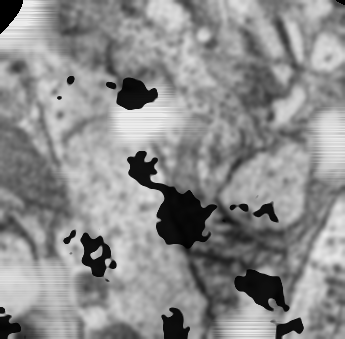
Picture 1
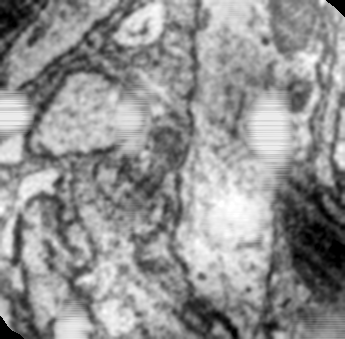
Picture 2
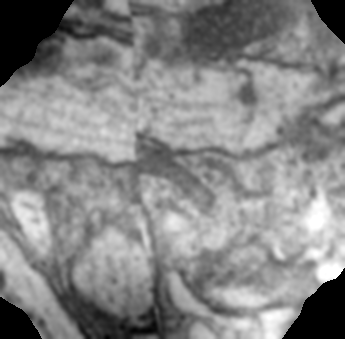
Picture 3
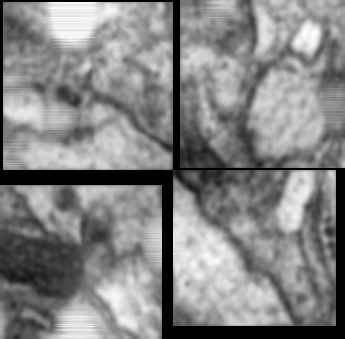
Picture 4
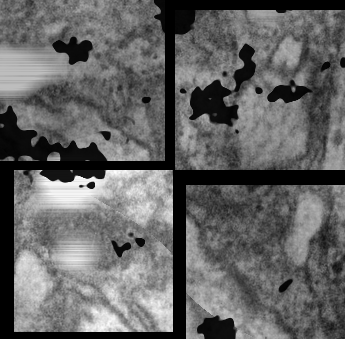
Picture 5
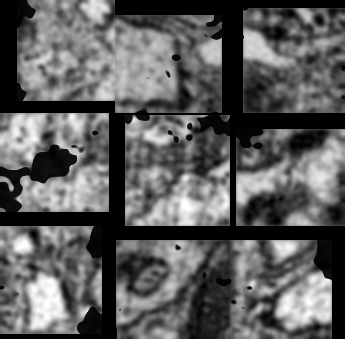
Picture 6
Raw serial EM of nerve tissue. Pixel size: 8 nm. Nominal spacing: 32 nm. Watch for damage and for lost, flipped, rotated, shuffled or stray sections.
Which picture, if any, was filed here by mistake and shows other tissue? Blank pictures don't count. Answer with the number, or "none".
none

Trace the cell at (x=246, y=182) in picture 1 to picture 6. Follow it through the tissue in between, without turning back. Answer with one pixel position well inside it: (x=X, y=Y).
(x=132, y=63)

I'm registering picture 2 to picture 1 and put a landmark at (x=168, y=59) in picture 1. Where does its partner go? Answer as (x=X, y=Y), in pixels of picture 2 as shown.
(x=132, y=273)

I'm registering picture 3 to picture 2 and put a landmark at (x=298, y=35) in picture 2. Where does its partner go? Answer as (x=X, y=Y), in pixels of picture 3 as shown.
(x=45, y=53)

